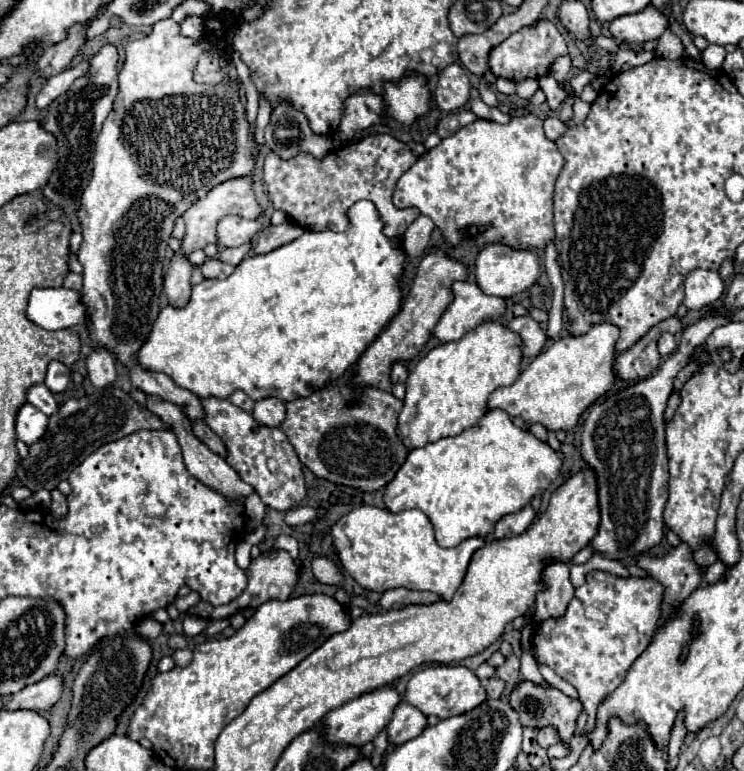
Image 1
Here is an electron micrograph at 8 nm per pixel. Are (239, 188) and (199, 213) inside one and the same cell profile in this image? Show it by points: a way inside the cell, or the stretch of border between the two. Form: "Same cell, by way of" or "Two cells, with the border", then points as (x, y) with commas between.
Same cell, by way of (218, 197)

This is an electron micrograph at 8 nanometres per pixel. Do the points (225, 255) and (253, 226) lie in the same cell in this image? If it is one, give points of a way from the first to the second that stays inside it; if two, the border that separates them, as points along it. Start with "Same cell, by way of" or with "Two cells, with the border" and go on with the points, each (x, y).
Two cells, with the border (219, 248), (238, 248), (244, 245), (248, 245), (248, 243), (253, 243)

